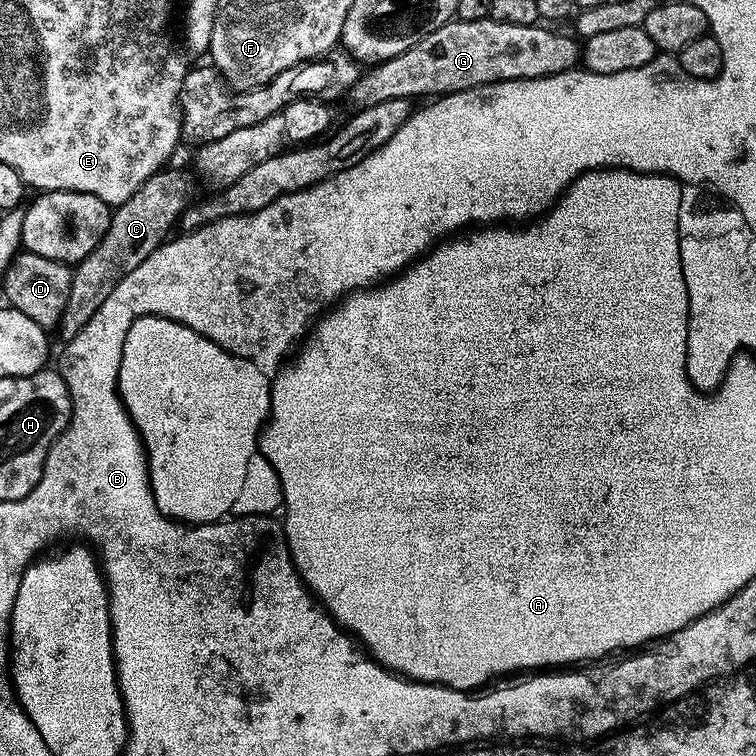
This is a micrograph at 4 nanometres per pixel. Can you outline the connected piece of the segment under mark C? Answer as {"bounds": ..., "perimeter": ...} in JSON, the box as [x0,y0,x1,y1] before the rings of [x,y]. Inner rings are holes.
{"bounds":[58,166,197,341],"perimeter":[[[165,166],[146,178],[146,182],[142,182],[142,186],[138,186],[126,202],[115,205],[110,226],[106,234],[102,234],[102,242],[98,242],[98,246],[94,246],[94,250],[90,250],[90,254],[75,265],[70,298],[66,298],[66,308],[62,310],[58,325],[61,341],[72,340],[74,334],[78,334],[78,330],[82,330],[82,326],[98,314],[98,306],[110,298],[110,290],[114,290],[114,286],[118,286],[130,270],[142,266],[142,262],[146,262],[146,258],[150,258],[150,254],[154,254],[154,250],[169,239],[171,232],[168,231],[177,227],[185,208],[197,199],[197,177],[189,169],[188,173],[184,168],[172,167]]]}

